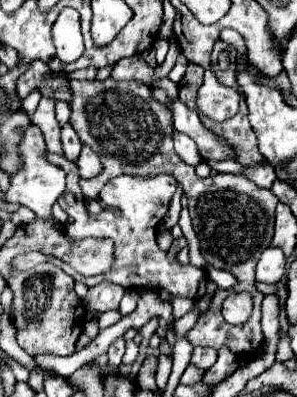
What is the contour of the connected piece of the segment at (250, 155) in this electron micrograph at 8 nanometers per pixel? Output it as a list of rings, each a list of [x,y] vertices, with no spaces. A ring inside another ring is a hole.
[[[242,103],[242,111],[232,121],[218,123],[218,125],[206,125],[206,127],[212,129],[216,135],[224,137],[234,147],[234,151],[238,153],[238,159],[236,159],[238,163],[254,165],[254,163],[264,161],[264,157],[258,151],[256,137],[254,137],[254,131],[250,129],[247,113],[244,110],[244,103]]]

